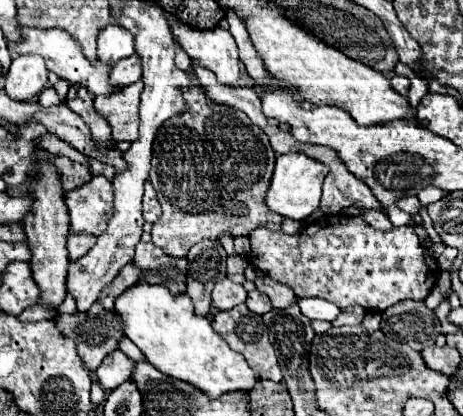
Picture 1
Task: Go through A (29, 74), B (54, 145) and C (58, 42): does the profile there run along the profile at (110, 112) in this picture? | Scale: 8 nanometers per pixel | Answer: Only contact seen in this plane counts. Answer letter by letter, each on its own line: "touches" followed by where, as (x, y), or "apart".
A: apart
B: apart
C: touches (104, 94)

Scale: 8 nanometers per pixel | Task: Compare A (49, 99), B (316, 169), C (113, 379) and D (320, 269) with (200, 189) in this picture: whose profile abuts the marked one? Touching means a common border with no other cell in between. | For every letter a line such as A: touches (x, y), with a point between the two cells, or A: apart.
A: apart
B: touches (268, 188)
C: apart
D: touches (265, 228)

